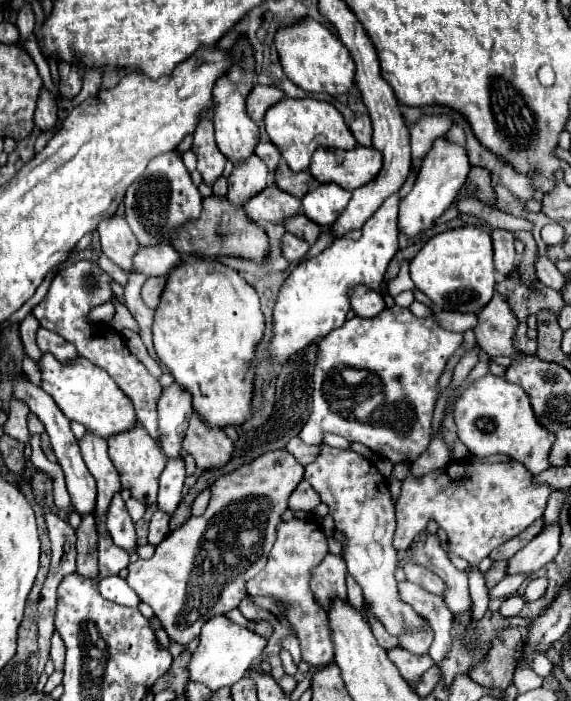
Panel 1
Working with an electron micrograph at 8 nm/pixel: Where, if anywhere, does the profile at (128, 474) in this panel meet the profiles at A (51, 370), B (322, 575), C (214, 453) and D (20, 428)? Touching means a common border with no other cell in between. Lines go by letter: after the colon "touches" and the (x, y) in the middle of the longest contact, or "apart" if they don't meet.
A: touches (122, 431)
B: apart
C: apart
D: apart

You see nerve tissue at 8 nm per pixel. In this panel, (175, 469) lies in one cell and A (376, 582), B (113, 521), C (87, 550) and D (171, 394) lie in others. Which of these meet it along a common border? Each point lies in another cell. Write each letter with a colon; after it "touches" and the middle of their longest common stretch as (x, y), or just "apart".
A: apart
B: apart
C: apart
D: touches (174, 456)

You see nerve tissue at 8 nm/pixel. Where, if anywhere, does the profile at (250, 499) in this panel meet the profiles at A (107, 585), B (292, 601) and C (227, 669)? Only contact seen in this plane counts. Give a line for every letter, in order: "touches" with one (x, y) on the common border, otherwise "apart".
A: touches (132, 589)
B: touches (266, 559)
C: touches (208, 619)

